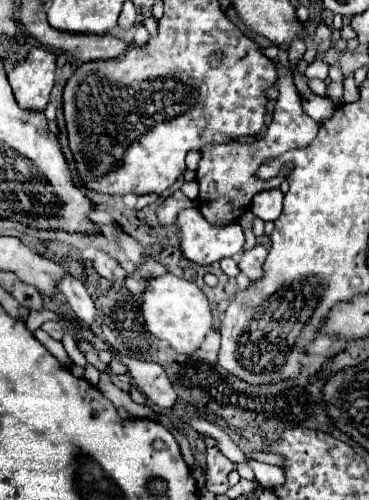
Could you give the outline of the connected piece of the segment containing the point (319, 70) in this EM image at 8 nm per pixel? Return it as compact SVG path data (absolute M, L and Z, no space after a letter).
M319 52L319 54L315 56L315 60L307 66L305 76L307 76L309 80L313 80L313 78L317 78L317 80L327 80L327 72L329 72L329 66L327 66L325 60L323 60L323 52Z

